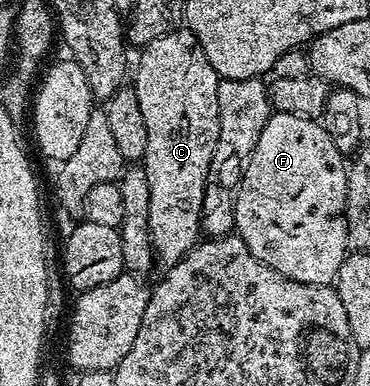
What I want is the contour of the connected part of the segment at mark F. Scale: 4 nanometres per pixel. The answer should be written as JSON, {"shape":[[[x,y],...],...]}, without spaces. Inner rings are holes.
{"shape":[[[272,112],[270,119],[261,131],[261,139],[257,139],[257,147],[249,155],[243,167],[243,178],[239,184],[239,192],[235,195],[235,228],[234,232],[249,247],[249,251],[261,263],[265,263],[273,271],[293,279],[297,283],[310,285],[331,285],[339,273],[341,263],[347,257],[349,246],[347,243],[347,170],[344,154],[337,151],[333,139],[322,127],[318,120],[310,117],[298,117],[288,113]]]}

